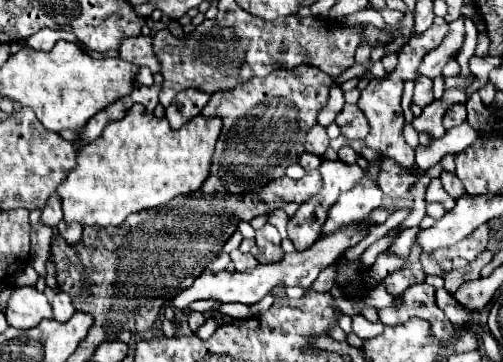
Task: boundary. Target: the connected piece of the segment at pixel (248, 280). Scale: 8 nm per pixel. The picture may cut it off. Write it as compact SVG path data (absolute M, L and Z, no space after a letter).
M378 208L374 210L374 214L366 216L364 220L360 222L354 222L352 226L346 226L330 236L322 236L318 238L318 242L314 242L314 246L310 246L308 250L302 250L302 252L294 252L294 254L286 254L284 260L280 260L278 264L258 264L254 270L246 270L246 272L210 272L210 270L204 270L190 288L178 292L170 302L174 308L182 310L182 308L188 308L190 302L194 300L208 300L208 298L214 298L214 300L222 300L222 302L242 302L242 304L254 304L254 302L260 302L274 286L278 284L288 284L288 286L302 286L302 288L308 288L316 276L320 274L322 268L330 266L332 262L336 262L336 258L340 254L344 254L346 248L350 246L356 246L364 236L366 236L366 228L370 224L382 224L386 222L388 218L388 210L386 208Z

